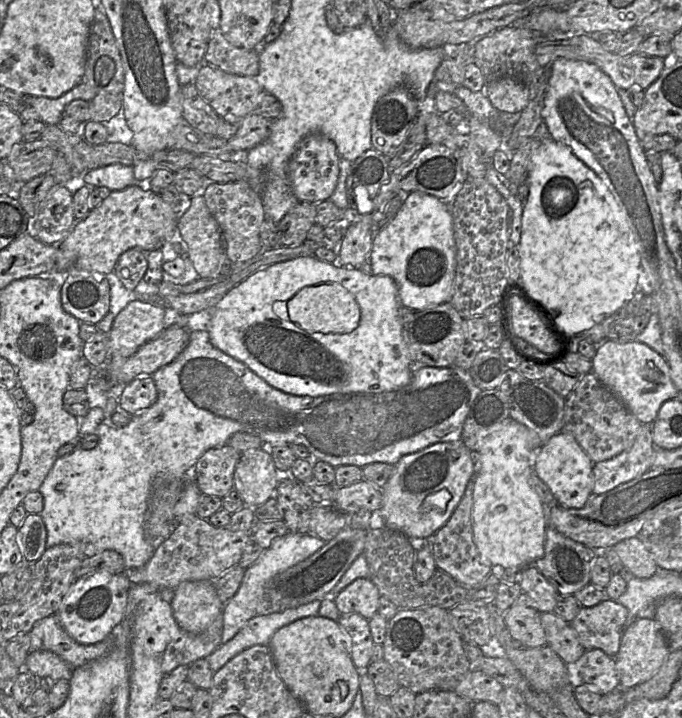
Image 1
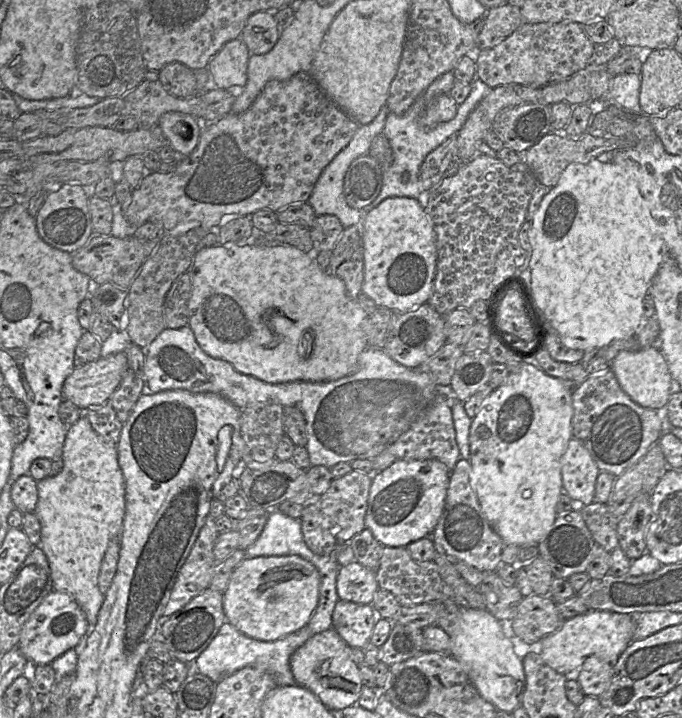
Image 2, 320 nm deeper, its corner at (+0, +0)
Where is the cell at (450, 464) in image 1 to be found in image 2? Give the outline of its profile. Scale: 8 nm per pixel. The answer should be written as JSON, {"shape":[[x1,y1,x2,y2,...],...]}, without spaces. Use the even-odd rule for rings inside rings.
{"shape":[[437,459,398,460,372,476,365,526,383,545,406,547,409,543,431,536,443,512,451,470]]}

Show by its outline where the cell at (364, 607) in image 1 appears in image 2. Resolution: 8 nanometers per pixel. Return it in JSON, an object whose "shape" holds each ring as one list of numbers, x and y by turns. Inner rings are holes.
{"shape":[[354,560,339,566,336,588,339,599,372,605,379,585,375,572]]}

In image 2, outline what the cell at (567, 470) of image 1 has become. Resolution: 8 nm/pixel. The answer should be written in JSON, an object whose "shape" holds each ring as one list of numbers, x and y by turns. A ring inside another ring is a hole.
{"shape":[[572,437,561,457,563,490,571,499,589,505,594,501,595,482,599,471,586,447]]}

